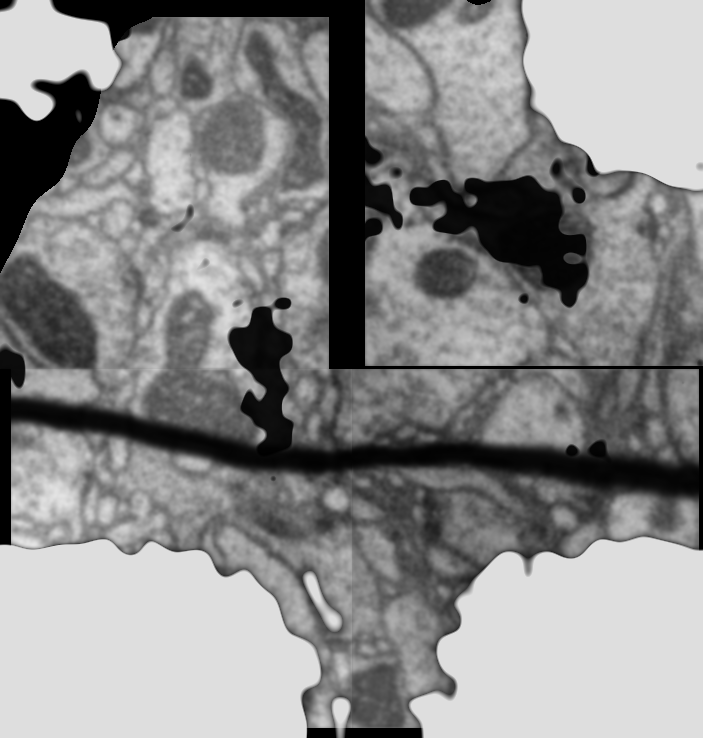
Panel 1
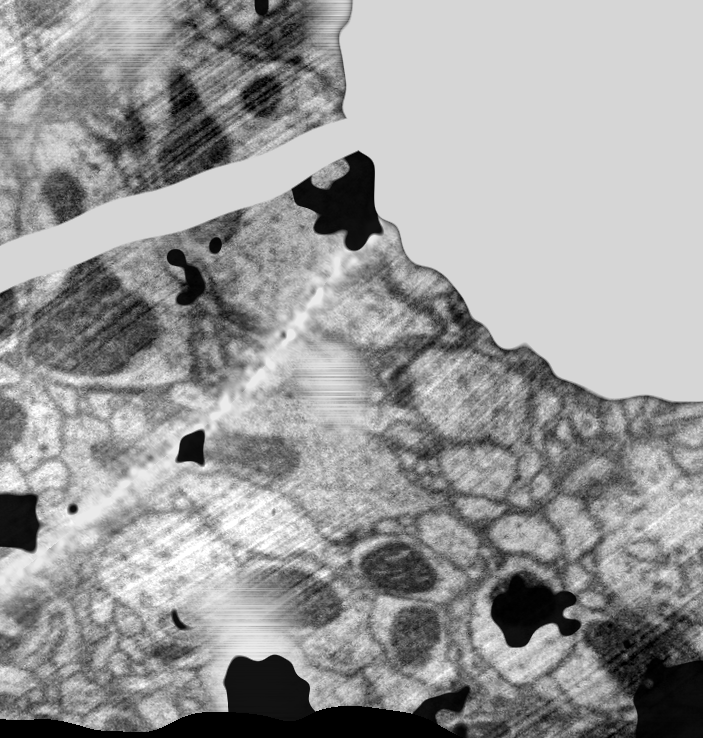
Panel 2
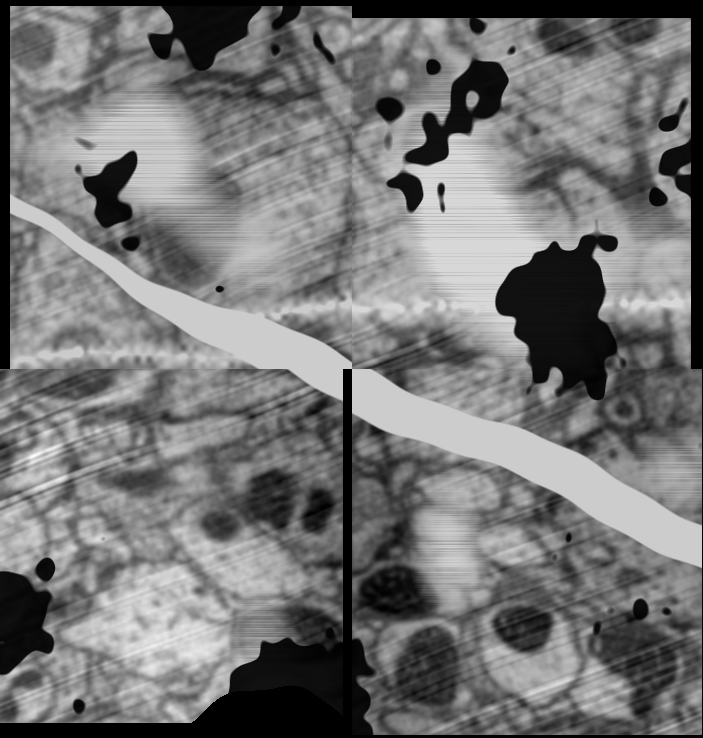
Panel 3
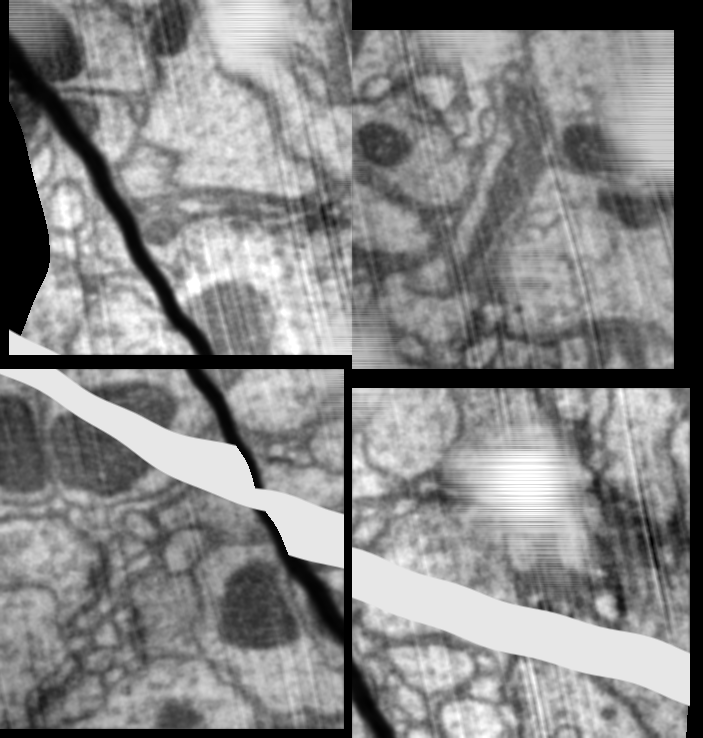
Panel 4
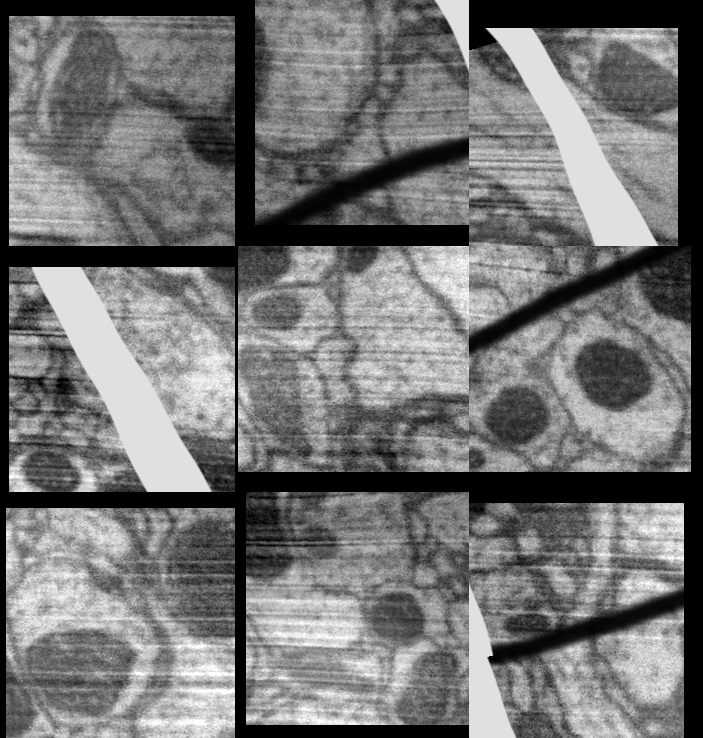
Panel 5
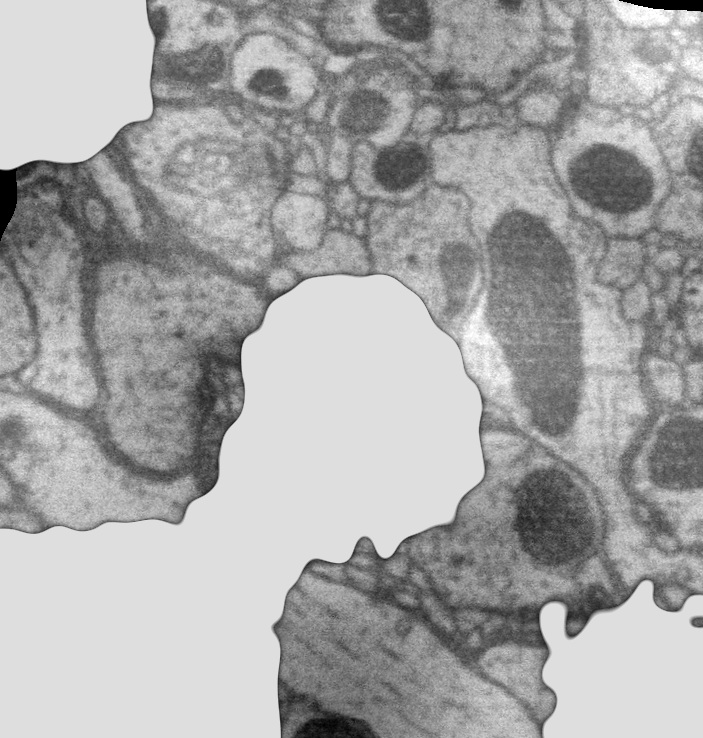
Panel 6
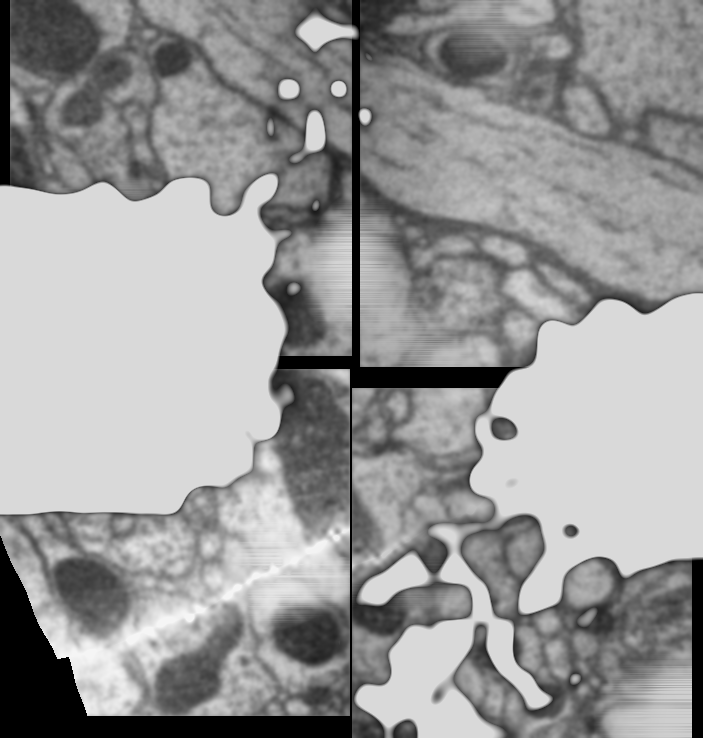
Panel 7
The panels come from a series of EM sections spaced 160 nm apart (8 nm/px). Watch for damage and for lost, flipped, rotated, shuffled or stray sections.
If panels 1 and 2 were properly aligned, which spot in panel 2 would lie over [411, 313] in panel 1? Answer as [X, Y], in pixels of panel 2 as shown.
[247, 137]

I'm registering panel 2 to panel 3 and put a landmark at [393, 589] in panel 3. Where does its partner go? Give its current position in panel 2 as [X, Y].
[392, 566]

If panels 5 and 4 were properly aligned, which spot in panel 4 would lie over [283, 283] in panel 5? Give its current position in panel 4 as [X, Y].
[75, 86]

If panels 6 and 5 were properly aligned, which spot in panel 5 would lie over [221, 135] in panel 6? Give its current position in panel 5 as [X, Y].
[99, 430]

